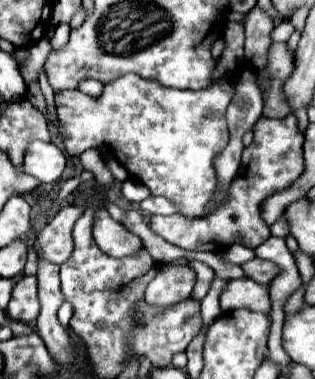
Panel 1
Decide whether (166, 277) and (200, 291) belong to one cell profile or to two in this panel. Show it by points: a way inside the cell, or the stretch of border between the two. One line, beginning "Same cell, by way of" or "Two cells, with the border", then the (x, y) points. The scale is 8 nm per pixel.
Two cells, with the border (188, 265), (191, 268), (193, 268), (196, 274), (196, 284), (192, 295)

